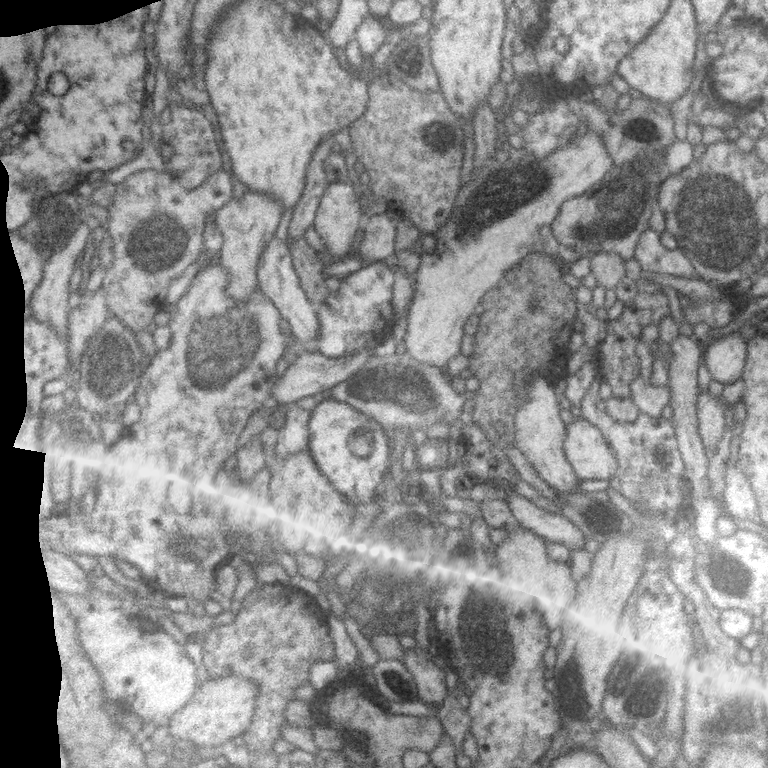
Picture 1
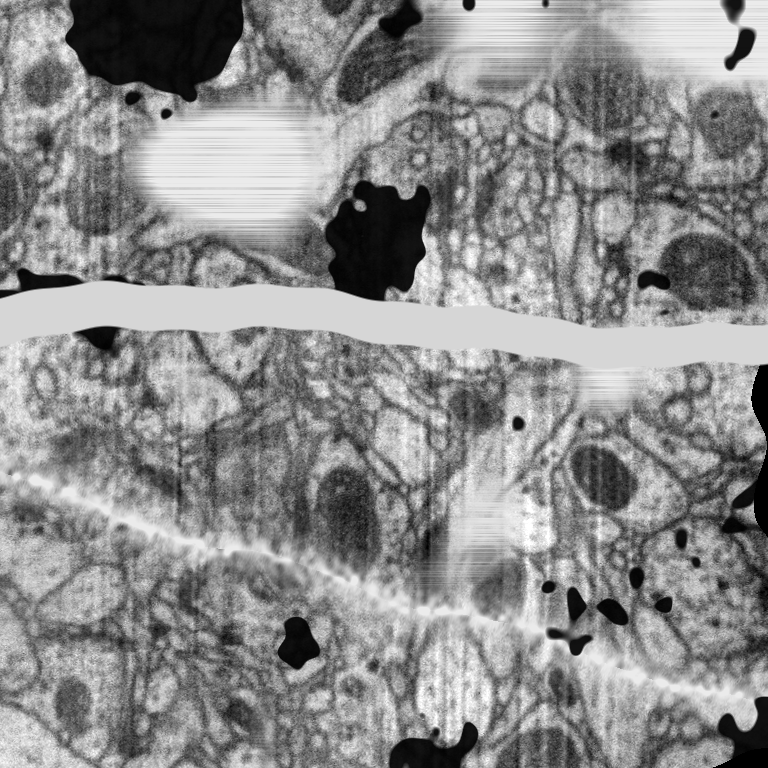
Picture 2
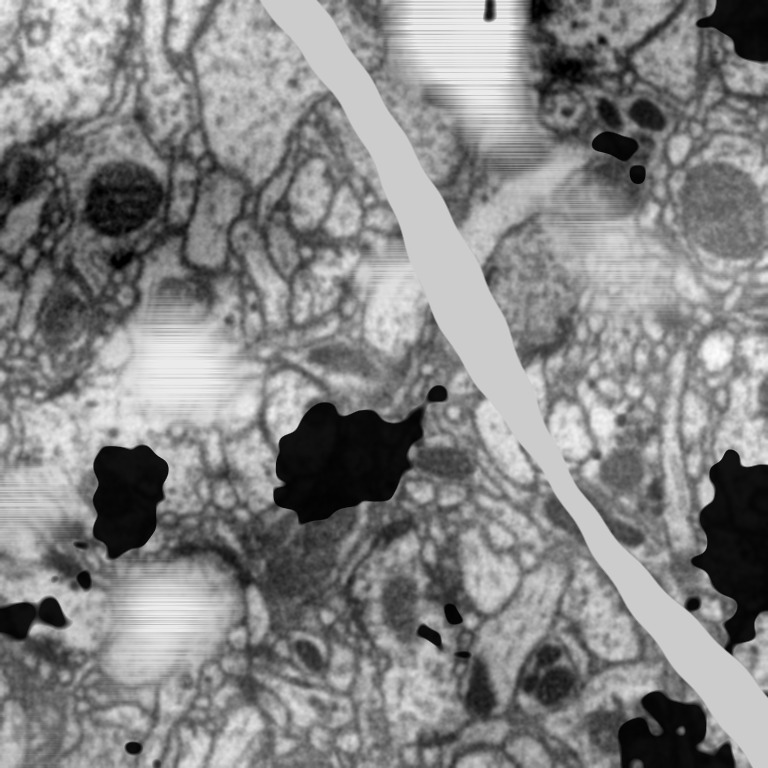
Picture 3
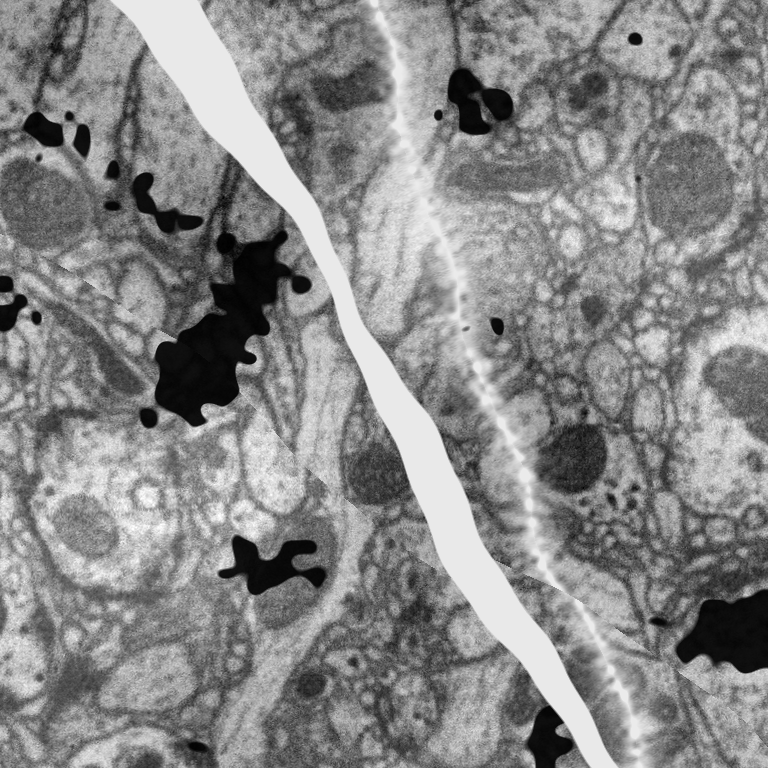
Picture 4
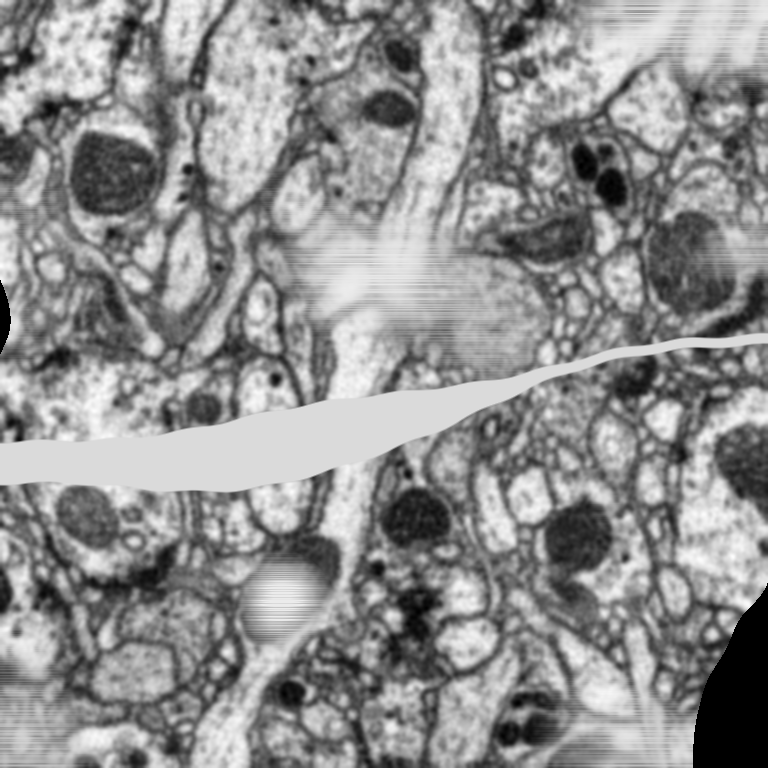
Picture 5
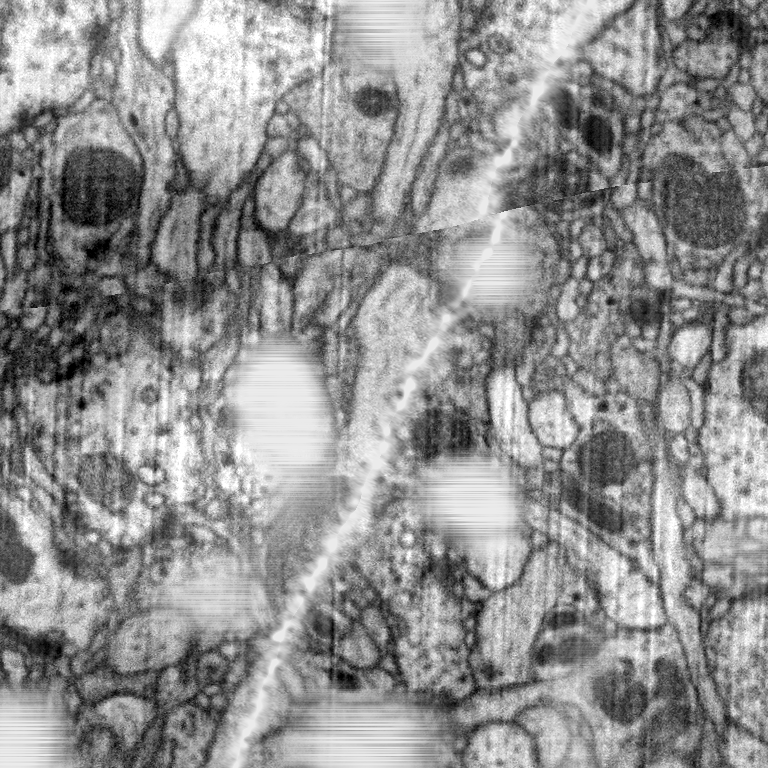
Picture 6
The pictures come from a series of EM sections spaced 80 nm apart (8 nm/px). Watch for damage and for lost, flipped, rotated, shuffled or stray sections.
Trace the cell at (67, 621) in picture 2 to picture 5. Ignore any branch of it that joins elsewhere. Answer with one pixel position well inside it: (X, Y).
(140, 672)

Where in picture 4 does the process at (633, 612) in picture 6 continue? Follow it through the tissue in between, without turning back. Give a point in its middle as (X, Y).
(603, 599)

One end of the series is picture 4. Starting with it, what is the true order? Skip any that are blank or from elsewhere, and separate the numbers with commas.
4, 5, 6, 3, 1, 2

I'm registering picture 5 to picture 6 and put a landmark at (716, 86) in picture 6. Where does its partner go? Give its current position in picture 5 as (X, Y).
(734, 144)

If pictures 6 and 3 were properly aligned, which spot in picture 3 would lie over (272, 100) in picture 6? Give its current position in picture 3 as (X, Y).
(299, 110)

